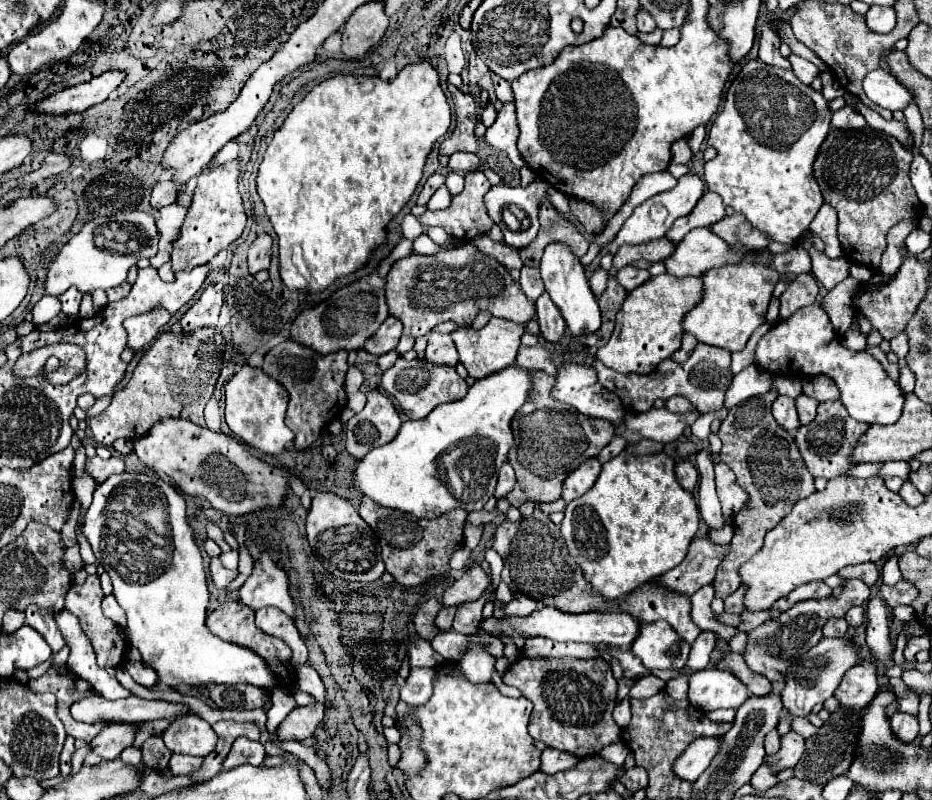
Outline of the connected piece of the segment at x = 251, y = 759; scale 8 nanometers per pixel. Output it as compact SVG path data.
M236 739L236 743L232 745L230 753L224 759L224 769L234 769L238 765L250 763L250 765L260 765L264 761L266 753L264 753L264 745L260 741L250 741L250 739Z

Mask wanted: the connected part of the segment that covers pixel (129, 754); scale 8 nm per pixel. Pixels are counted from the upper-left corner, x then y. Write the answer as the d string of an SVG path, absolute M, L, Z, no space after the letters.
M126 747L126 749L122 751L120 759L122 759L124 763L128 763L128 765L142 765L142 753L140 753L140 749L136 749L136 747Z

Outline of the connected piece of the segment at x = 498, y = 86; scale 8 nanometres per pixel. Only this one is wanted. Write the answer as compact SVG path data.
M494 75L494 91L496 91L496 97L498 97L502 103L510 103L510 101L514 99L510 83L508 83L506 79L498 77L498 75Z

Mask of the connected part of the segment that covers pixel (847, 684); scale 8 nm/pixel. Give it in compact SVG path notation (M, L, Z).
M864 661L862 665L852 667L842 677L840 687L834 691L834 697L840 703L840 707L848 707L848 711L860 711L874 699L876 691L878 691L876 665Z

